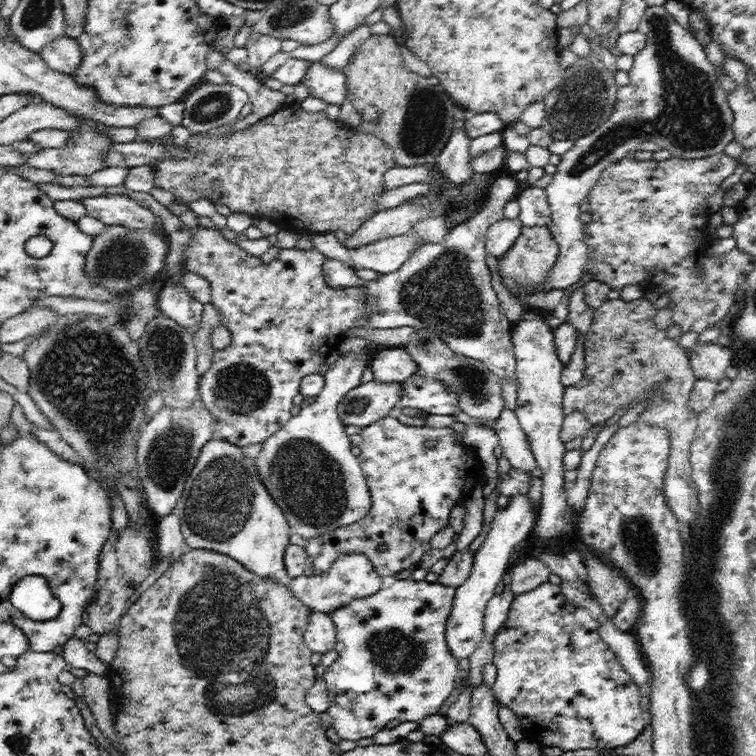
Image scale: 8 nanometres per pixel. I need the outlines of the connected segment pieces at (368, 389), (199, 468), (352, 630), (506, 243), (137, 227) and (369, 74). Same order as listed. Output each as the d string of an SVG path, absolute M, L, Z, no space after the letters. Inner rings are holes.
M364 382L348 391L337 406L337 413L345 426L364 429L394 413L406 392L400 382Z
M209 441L200 451L196 464L188 477L190 495L184 504L181 529L192 549L204 549L233 558L251 573L266 580L285 568L285 552L290 544L288 521L282 509L274 502L262 485L255 468L255 459L249 459L242 449L224 441Z
M410 578L396 581L387 588L381 588L370 598L352 601L352 604L348 604L346 608L340 608L340 610L336 610L332 614L337 628L335 650L337 650L339 655L330 666L325 668L322 680L326 683L330 699L328 714L332 717L331 727L340 735L341 740L356 742L356 740L362 740L362 738L372 738L380 730L386 728L387 722L392 722L394 719L400 720L400 722L408 720L408 722L421 723L425 718L433 717L440 712L440 708L450 698L450 692L452 692L457 682L456 672L458 670L458 662L460 661L460 658L449 647L446 636L447 622L452 612L456 593L457 587L455 586L446 586L439 582L431 583L425 580L416 581Z
M502 219L496 225L490 226L485 234L485 251L494 256L498 262L513 248L520 236L523 222L518 220Z
M99 195L81 200L87 214L108 227L126 227L132 231L148 232L166 237L164 220L126 195Z
M392 34L372 35L368 38L344 73L347 76L347 100L350 100L354 108L361 113L362 119L356 130L384 141L393 150L397 166L434 167L437 158L441 156L447 142L450 142L453 136L454 114L459 108L446 90L442 86L438 87L436 81L421 77L404 65L400 44L394 40Z

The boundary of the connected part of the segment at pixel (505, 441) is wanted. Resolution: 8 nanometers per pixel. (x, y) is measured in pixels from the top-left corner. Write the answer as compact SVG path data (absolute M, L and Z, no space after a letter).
M504 408L495 425L499 445L502 447L502 456L510 461L511 468L534 470L538 462L532 453L528 435L512 410Z

